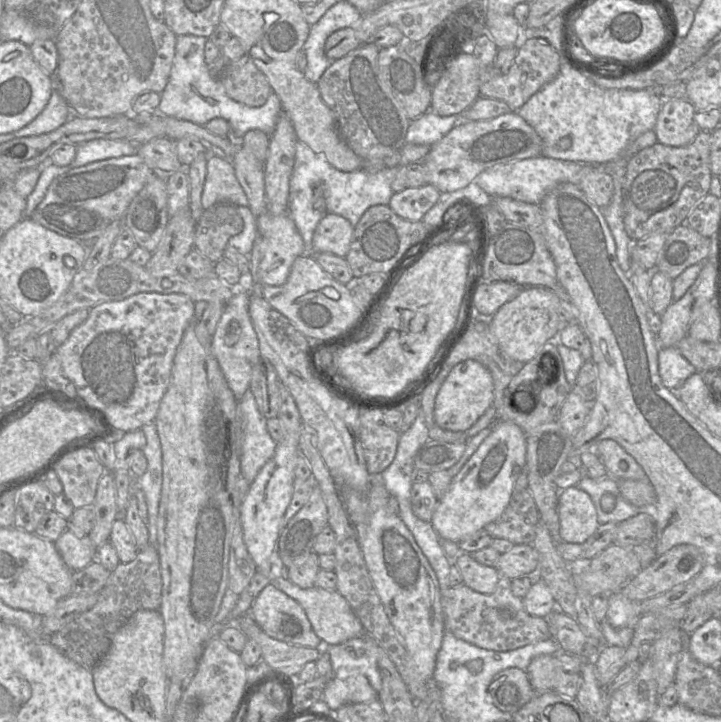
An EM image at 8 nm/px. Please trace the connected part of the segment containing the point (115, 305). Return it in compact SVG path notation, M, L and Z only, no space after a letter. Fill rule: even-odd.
M141 292L91 308L88 318L56 349L65 376L76 388L78 395L73 400L97 413L110 429L130 432L154 422L170 382L177 348L184 331L194 320L194 305L184 294Z

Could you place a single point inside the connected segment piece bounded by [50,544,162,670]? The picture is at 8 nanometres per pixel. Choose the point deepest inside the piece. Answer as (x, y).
(137, 585)

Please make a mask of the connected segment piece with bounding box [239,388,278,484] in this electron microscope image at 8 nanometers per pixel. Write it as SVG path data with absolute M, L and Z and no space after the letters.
M250 388L239 401L242 419L241 475L251 484L275 453L277 442L267 430L267 418L260 412Z

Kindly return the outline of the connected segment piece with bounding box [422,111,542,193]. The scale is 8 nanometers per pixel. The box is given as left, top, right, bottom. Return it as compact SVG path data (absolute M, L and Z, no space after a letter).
M511 111L487 120L461 120L445 136L430 146L422 160L426 169L426 184L436 187L441 193L466 188L483 170L499 163L540 156L542 139L516 111Z

